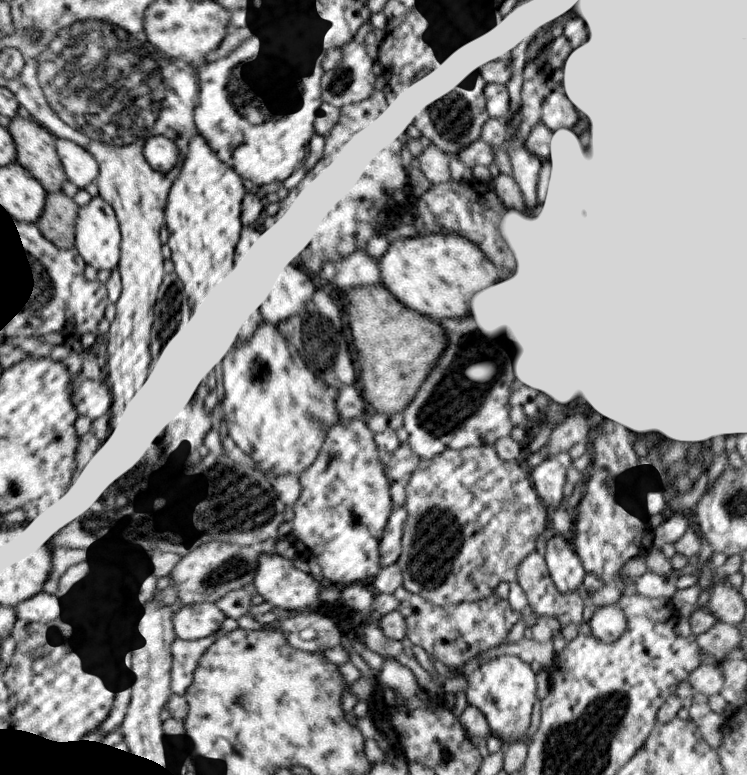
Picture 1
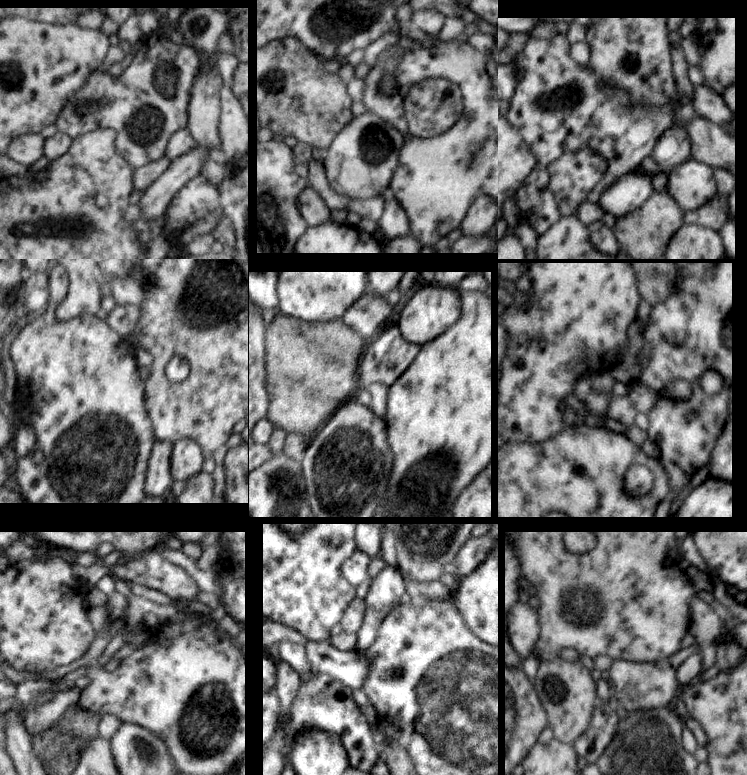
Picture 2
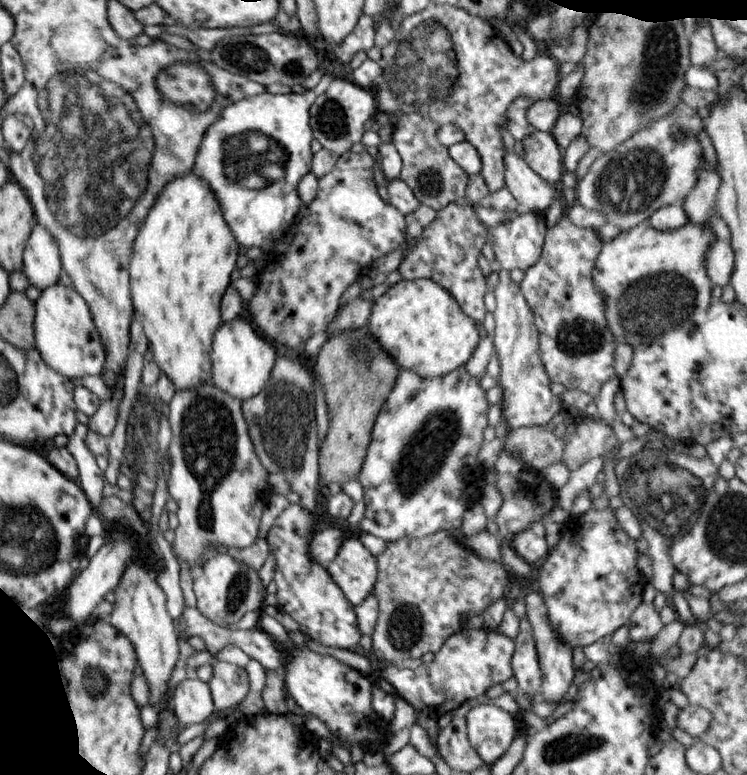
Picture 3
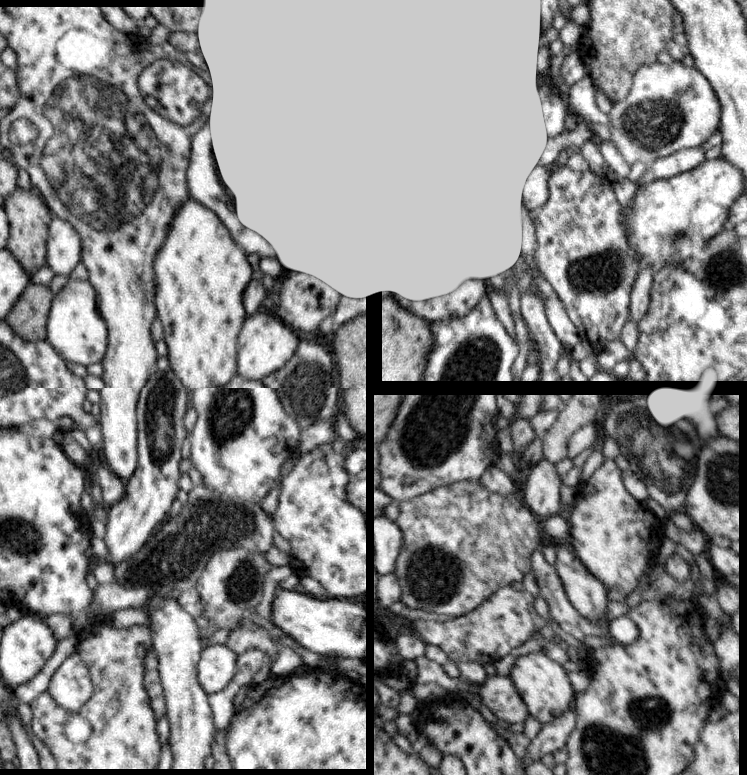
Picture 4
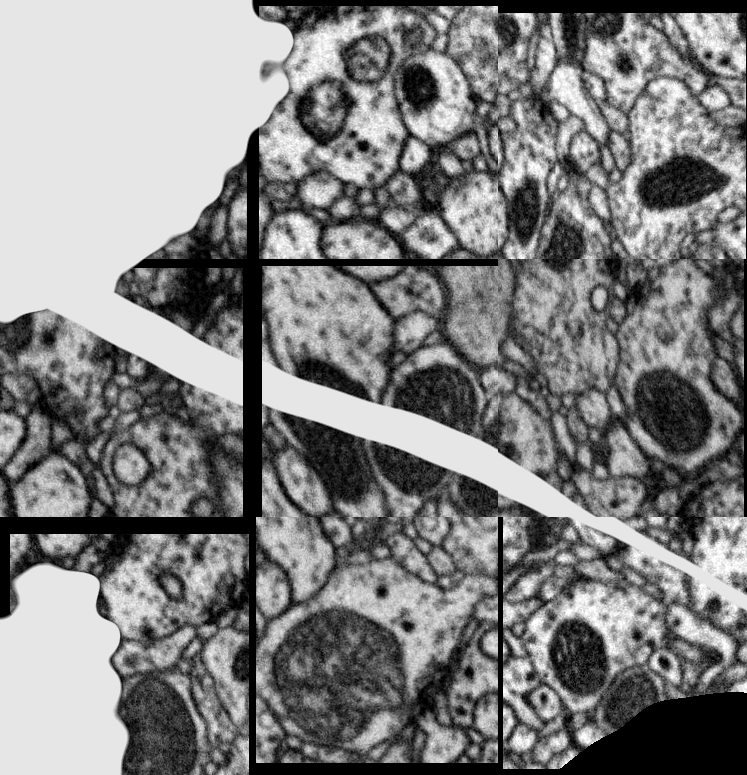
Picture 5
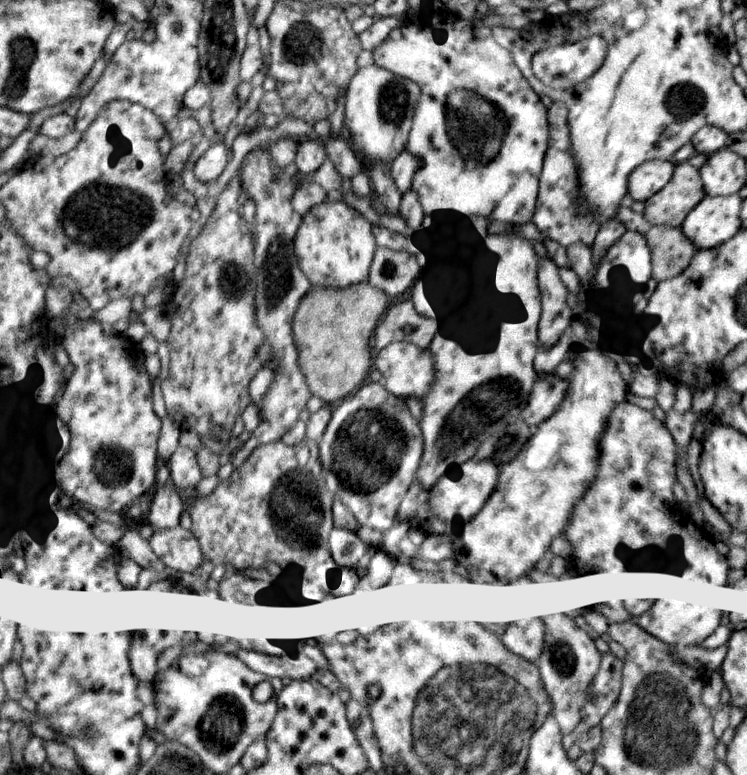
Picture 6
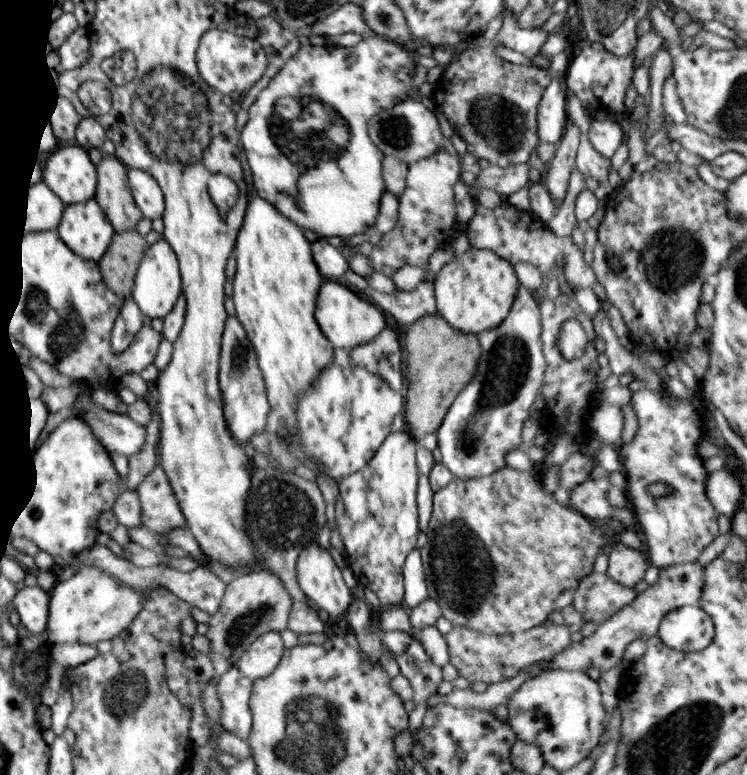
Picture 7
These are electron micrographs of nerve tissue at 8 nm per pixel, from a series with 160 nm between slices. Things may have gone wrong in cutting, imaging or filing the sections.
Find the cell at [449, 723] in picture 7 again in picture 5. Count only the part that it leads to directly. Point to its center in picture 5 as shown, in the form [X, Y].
[475, 676]

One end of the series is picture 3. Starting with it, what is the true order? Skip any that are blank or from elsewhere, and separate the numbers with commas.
3, 4, 1, 7, 6, 5, 2

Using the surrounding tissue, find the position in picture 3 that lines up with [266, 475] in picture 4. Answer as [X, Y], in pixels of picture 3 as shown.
[258, 514]

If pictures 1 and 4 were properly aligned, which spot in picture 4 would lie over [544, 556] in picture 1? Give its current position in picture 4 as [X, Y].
[559, 563]

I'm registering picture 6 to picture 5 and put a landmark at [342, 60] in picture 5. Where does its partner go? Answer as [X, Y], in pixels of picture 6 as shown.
[453, 83]

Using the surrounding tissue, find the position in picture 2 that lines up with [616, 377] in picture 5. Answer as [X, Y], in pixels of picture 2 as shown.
[156, 430]

